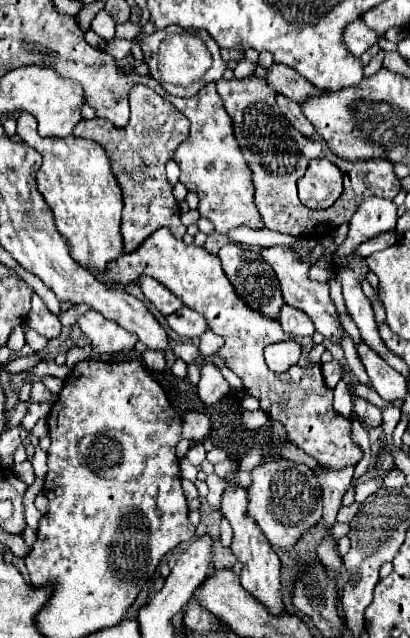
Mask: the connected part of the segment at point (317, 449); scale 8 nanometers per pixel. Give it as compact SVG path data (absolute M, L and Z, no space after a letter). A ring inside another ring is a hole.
M157 230L155 234L147 236L147 240L137 250L131 254L121 254L117 260L113 260L113 268L105 270L103 282L127 286L129 282L139 282L143 274L161 282L167 290L181 298L185 306L205 314L209 328L225 338L225 346L219 350L219 356L225 358L227 366L243 380L245 390L261 402L261 410L267 412L271 420L277 420L285 426L287 438L297 448L333 470L355 466L361 460L363 452L349 436L351 420L339 416L333 410L333 390L325 386L321 366L311 366L311 362L307 362L307 354L313 348L311 338L301 340L303 350L295 366L281 374L271 372L265 364L263 348L287 340L289 336L281 330L279 322L259 318L255 310L247 310L247 306L239 302L239 296L235 290L231 290L231 282L227 282L217 256L195 244L187 246L183 240L175 240L169 230Z

